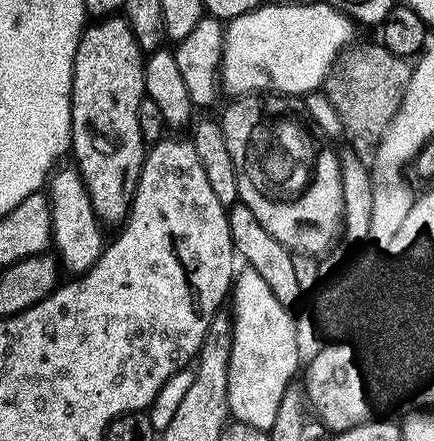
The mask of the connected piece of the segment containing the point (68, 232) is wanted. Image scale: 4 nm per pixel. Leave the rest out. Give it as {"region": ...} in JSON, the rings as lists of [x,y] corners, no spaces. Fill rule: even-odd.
{"region":[[[58,167],[47,181],[47,199],[53,213],[52,247],[59,257],[59,264],[69,274],[80,274],[91,267],[101,257],[107,243],[107,236],[101,233],[102,221],[97,211],[91,206],[89,192],[81,181],[81,173],[76,167]],[[101,223],[101,224],[100,224]]]}

